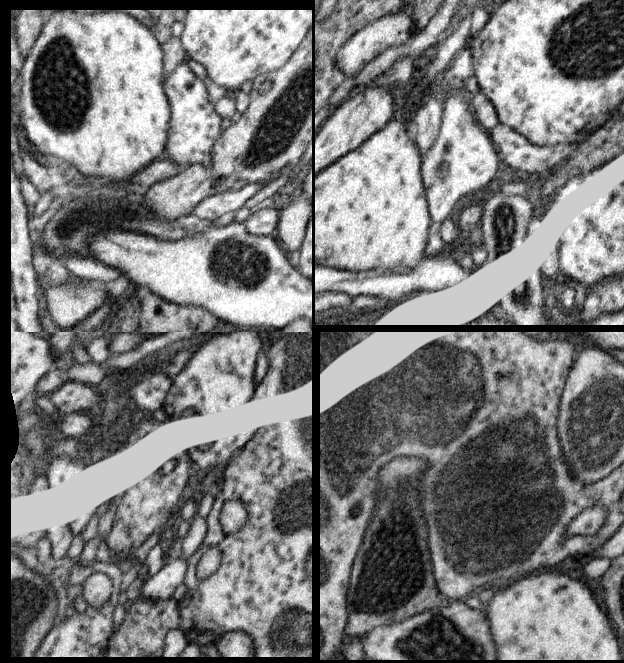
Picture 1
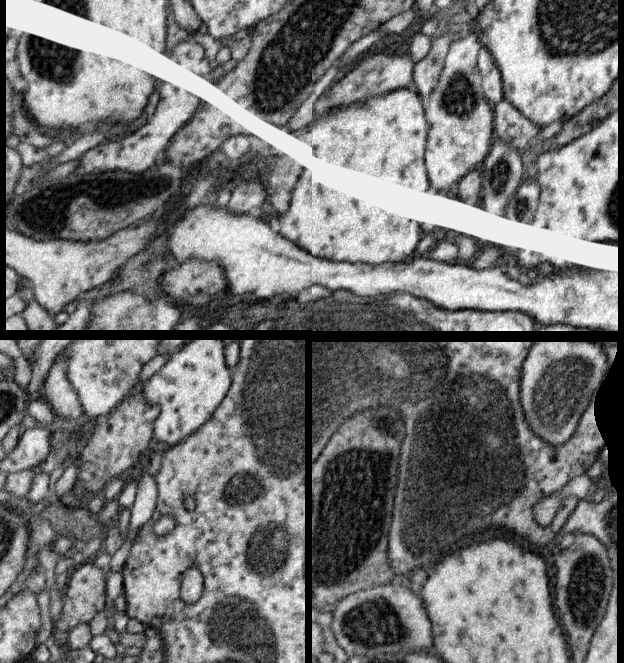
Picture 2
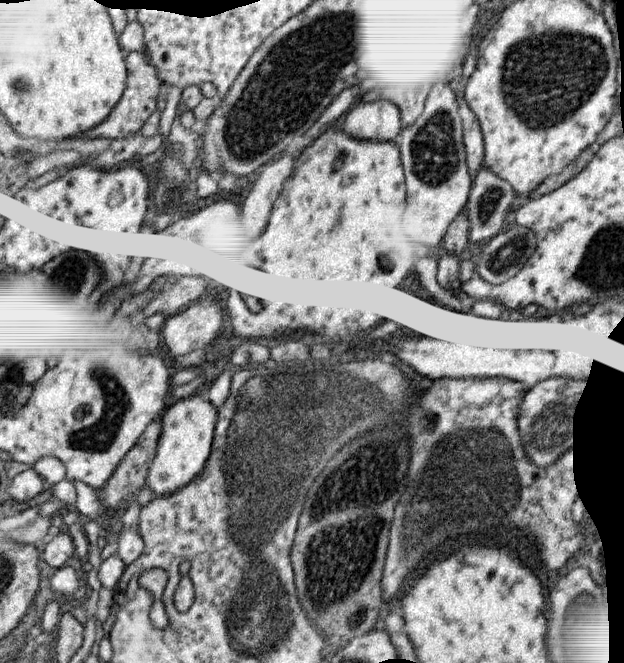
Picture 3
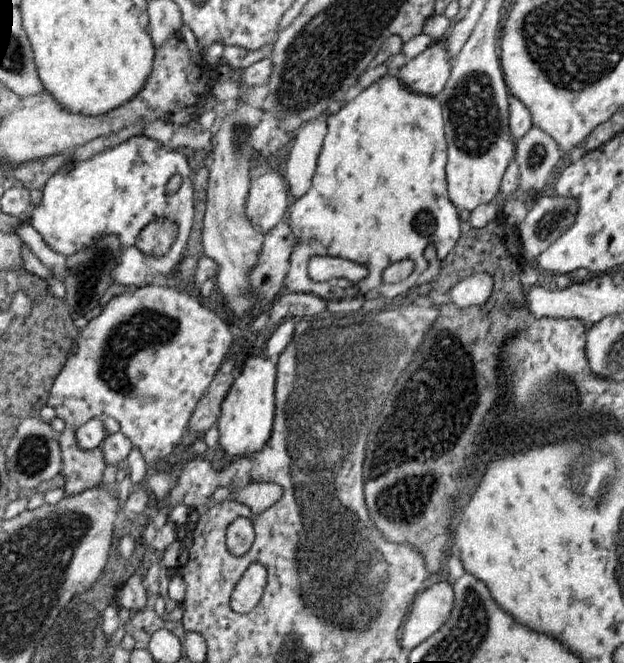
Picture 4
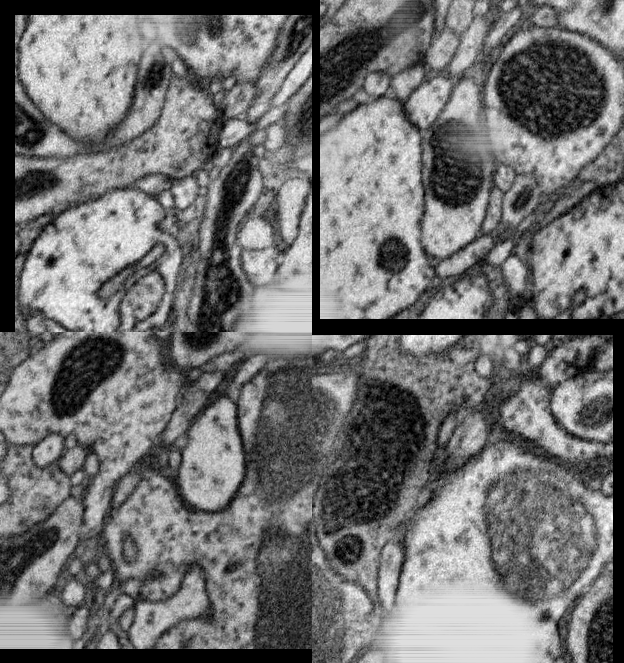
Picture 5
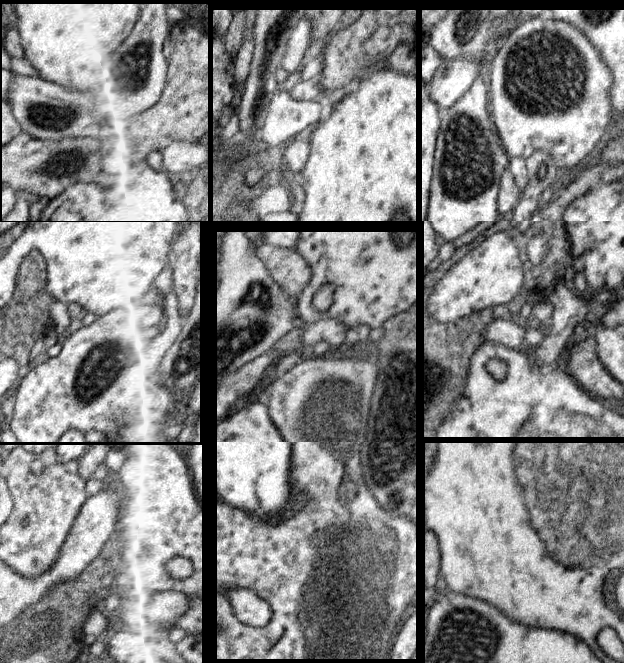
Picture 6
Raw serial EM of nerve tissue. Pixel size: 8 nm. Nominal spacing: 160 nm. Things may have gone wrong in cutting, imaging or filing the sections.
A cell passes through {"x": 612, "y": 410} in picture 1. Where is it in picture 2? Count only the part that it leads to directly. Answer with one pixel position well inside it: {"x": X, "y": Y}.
{"x": 557, "y": 379}

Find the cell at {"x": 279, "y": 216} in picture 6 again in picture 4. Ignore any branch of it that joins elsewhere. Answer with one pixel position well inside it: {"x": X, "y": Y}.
{"x": 266, "y": 203}

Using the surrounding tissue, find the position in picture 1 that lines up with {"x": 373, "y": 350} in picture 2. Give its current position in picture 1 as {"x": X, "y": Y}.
{"x": 415, "y": 385}

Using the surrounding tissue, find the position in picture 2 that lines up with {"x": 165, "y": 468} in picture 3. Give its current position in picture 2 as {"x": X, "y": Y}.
{"x": 180, "y": 419}

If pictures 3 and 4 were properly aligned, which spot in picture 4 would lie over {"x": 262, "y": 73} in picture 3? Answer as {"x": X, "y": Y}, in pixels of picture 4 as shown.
{"x": 299, "y": 42}

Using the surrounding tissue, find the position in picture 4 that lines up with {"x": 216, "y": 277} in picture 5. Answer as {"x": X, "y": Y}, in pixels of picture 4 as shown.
{"x": 231, "y": 217}

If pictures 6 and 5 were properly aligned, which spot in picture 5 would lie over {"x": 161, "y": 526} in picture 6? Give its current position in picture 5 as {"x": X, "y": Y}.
{"x": 145, "y": 536}

